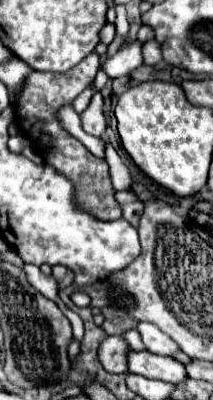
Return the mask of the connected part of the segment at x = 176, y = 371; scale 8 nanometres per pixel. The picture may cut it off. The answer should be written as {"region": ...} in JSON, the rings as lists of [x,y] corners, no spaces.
{"region":[[[127,351],[127,367],[131,373],[143,375],[147,379],[161,379],[167,383],[179,383],[187,379],[185,369],[179,361],[171,357],[161,357],[149,351]]]}

